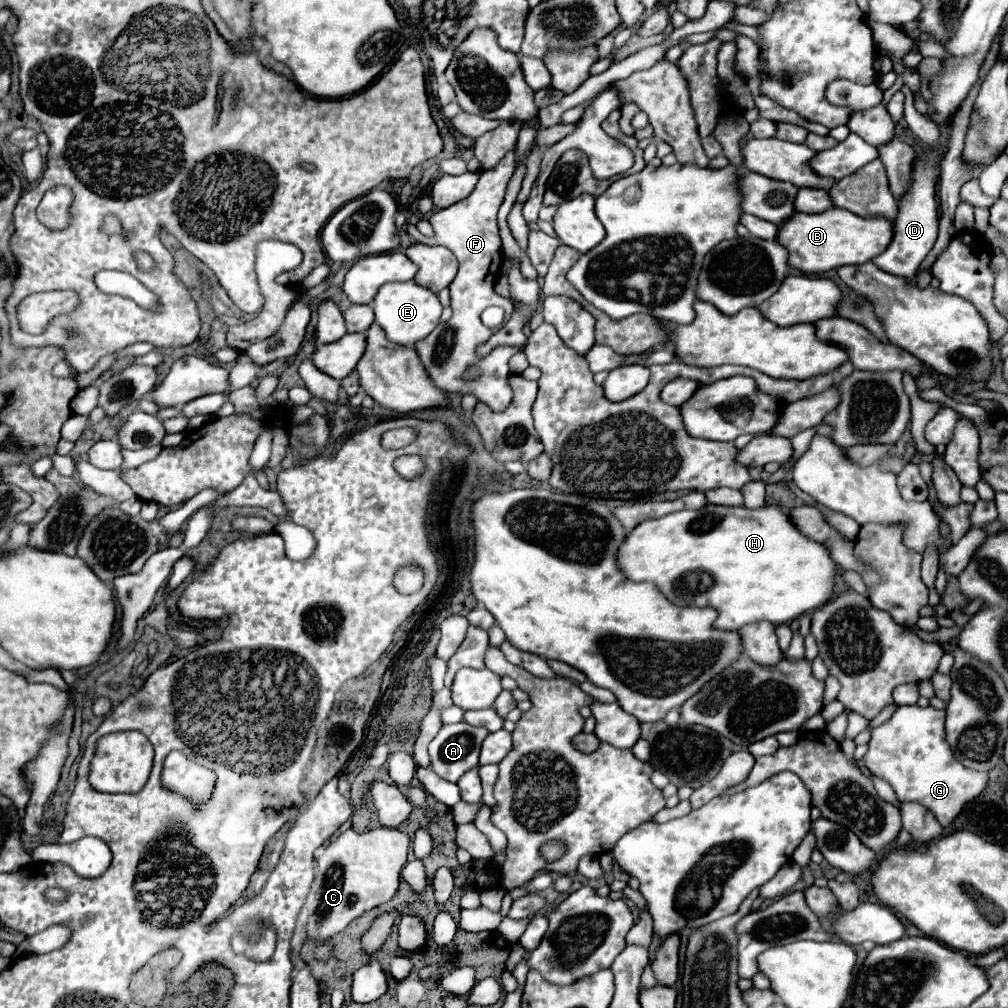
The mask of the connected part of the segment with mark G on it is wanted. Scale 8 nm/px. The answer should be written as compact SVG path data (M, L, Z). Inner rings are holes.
M898 707L886 723L872 729L864 763L876 777L890 783L902 803L922 803L944 827L948 827L964 805L974 801L988 783L986 771L972 771L962 763L956 763L956 757L944 739L944 711L932 707Z

